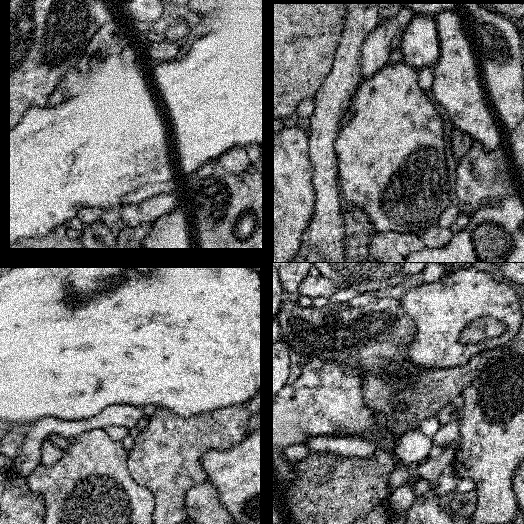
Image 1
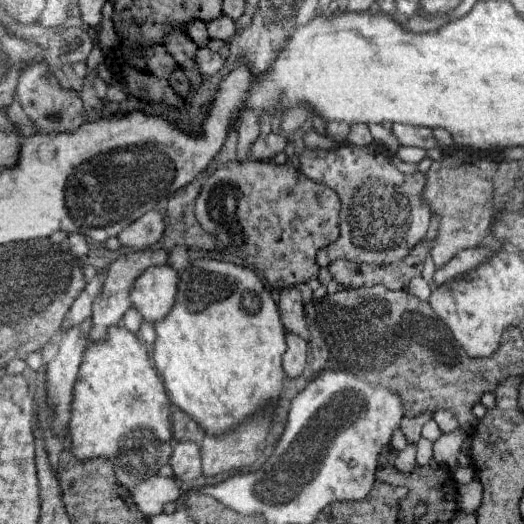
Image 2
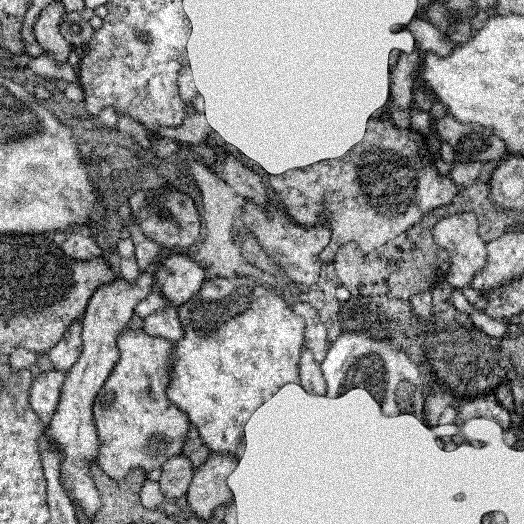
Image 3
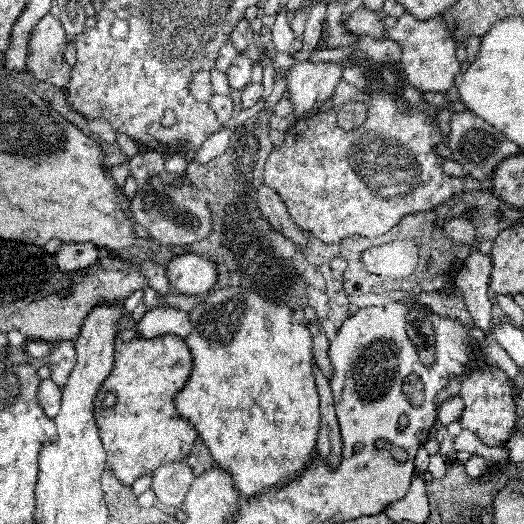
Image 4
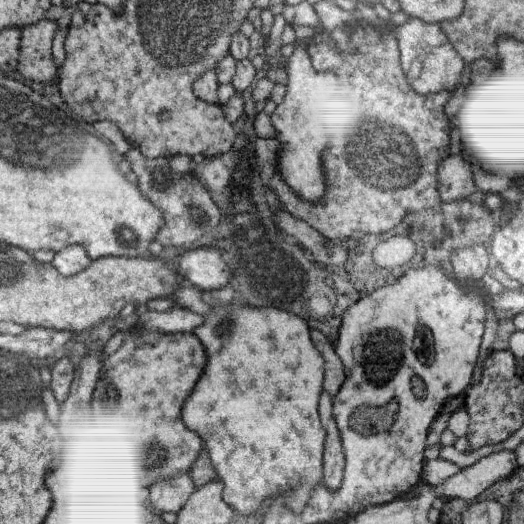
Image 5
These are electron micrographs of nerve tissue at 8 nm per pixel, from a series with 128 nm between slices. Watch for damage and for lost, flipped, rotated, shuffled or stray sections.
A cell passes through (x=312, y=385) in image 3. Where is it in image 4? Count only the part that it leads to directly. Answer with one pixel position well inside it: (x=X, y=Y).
(x=329, y=445)

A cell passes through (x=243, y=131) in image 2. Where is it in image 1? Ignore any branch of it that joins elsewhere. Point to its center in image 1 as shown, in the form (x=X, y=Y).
(x=238, y=162)

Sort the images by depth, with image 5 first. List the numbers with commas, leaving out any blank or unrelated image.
5, 4, 3, 2, 1

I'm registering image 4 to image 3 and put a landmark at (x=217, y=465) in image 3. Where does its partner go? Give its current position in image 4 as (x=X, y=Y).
(x=217, y=465)

